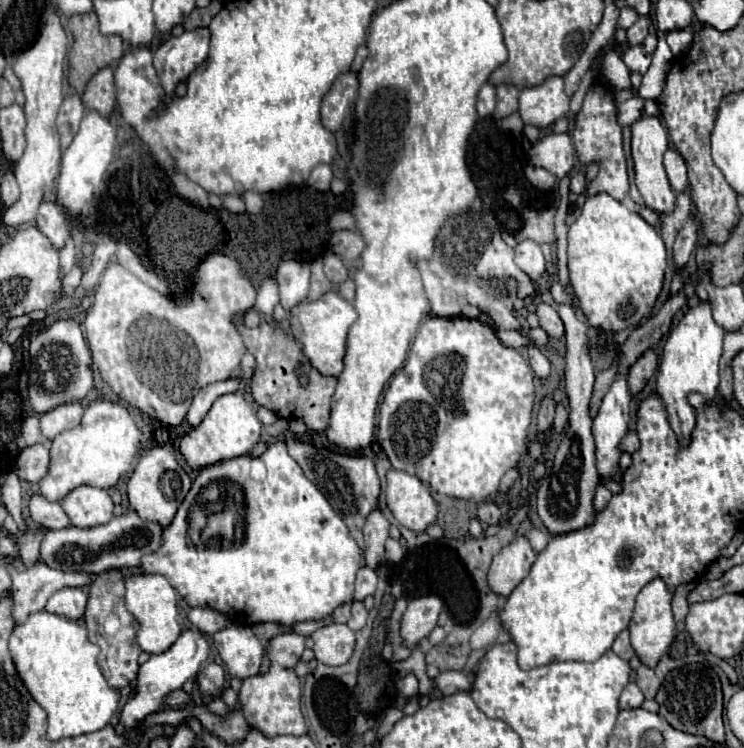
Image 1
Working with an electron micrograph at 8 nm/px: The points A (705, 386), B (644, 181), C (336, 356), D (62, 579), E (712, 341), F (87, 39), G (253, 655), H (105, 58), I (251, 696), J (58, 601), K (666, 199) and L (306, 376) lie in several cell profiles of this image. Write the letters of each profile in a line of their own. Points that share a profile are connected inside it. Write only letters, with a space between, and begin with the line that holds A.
A E
B K
C
D
F H
G
I
J
L

